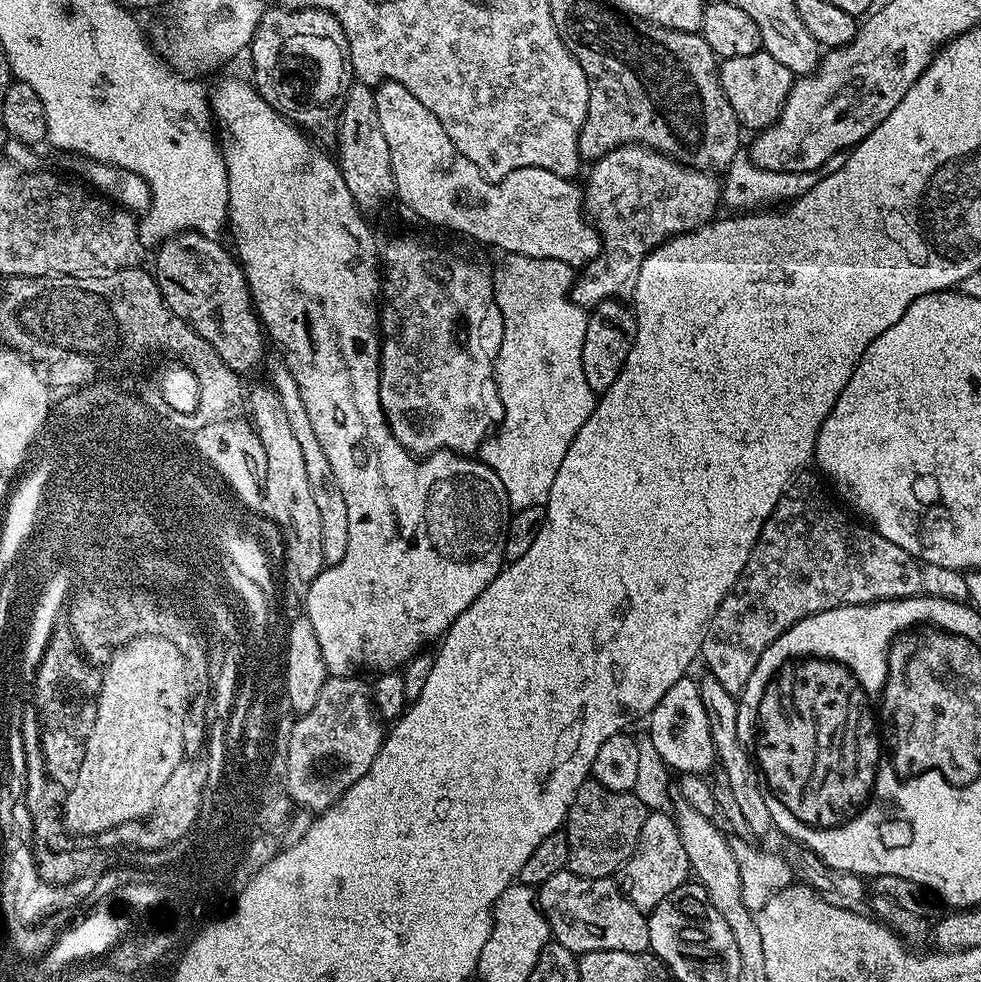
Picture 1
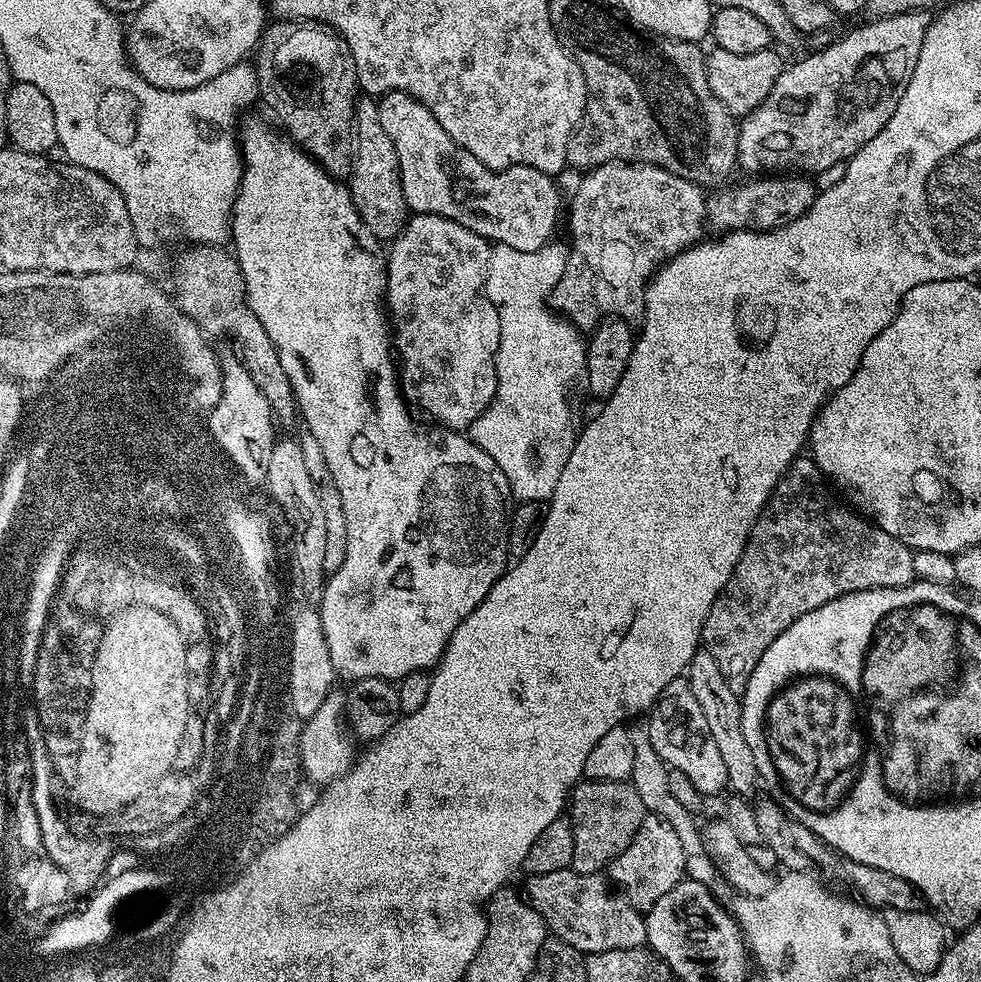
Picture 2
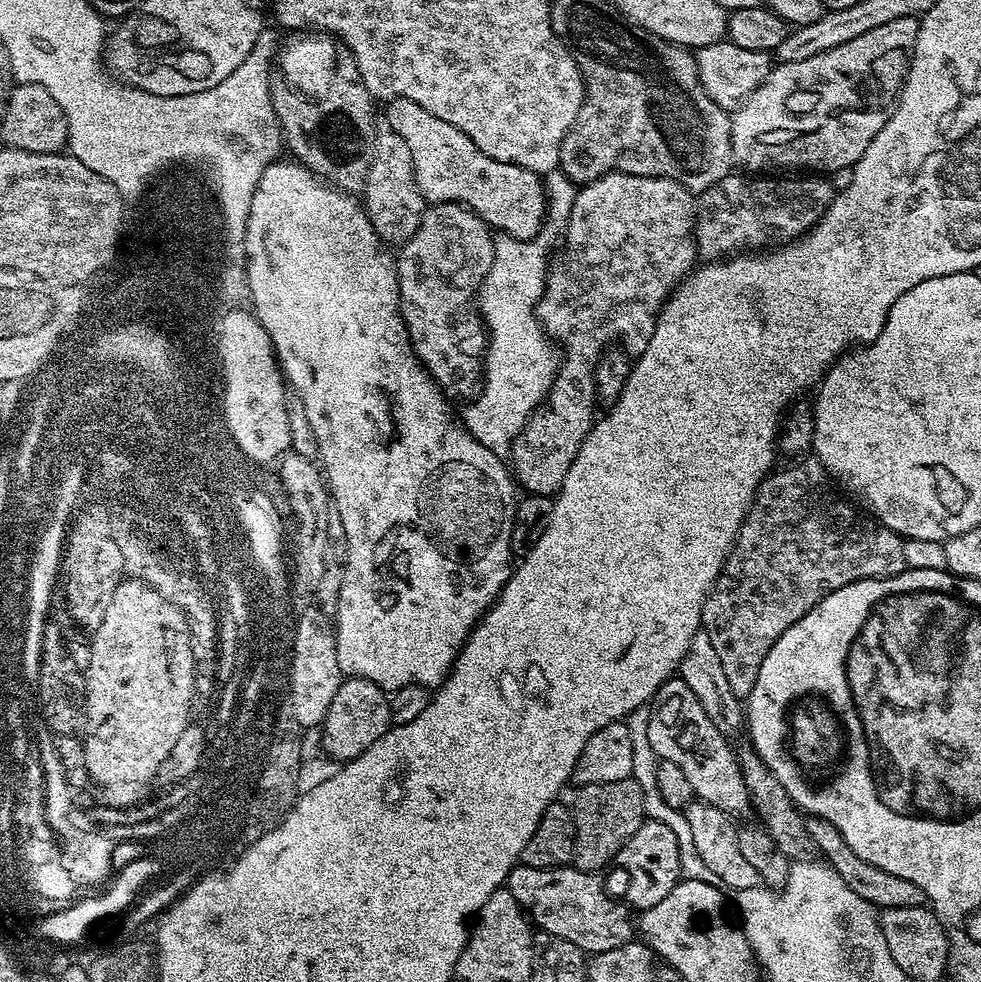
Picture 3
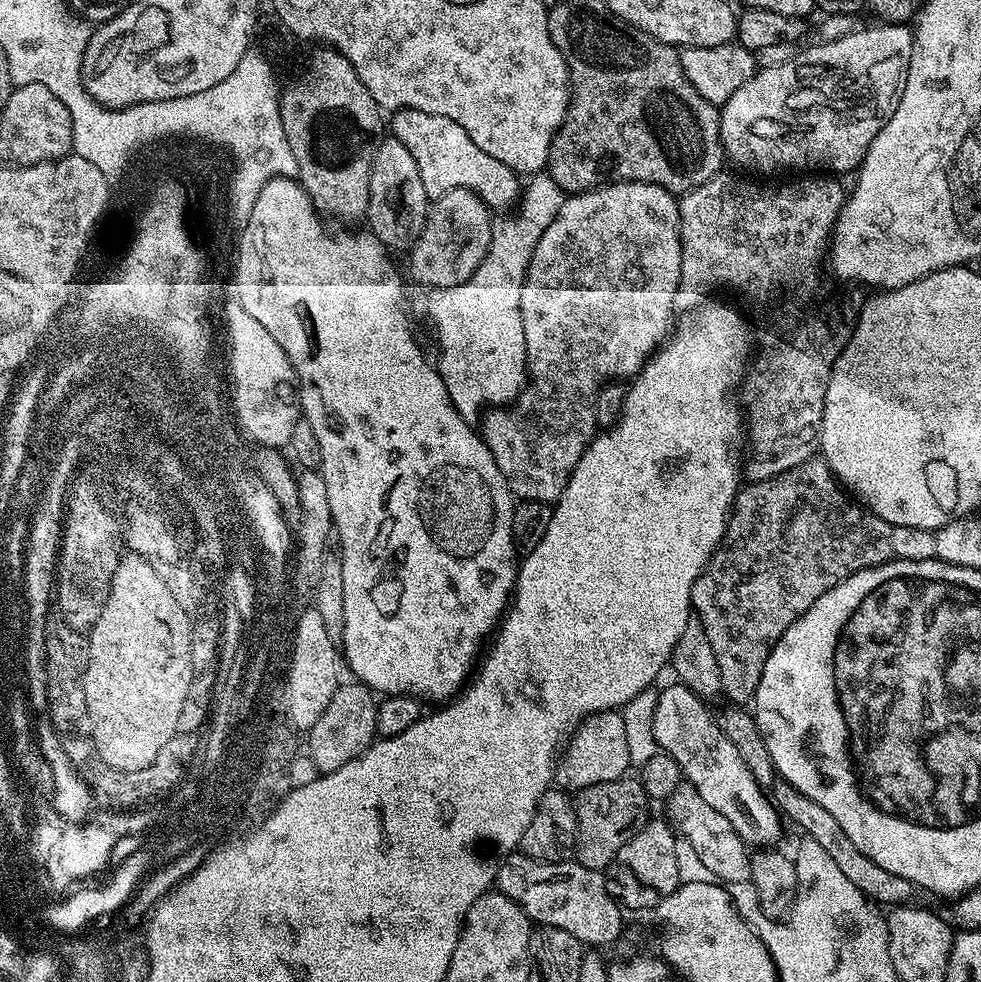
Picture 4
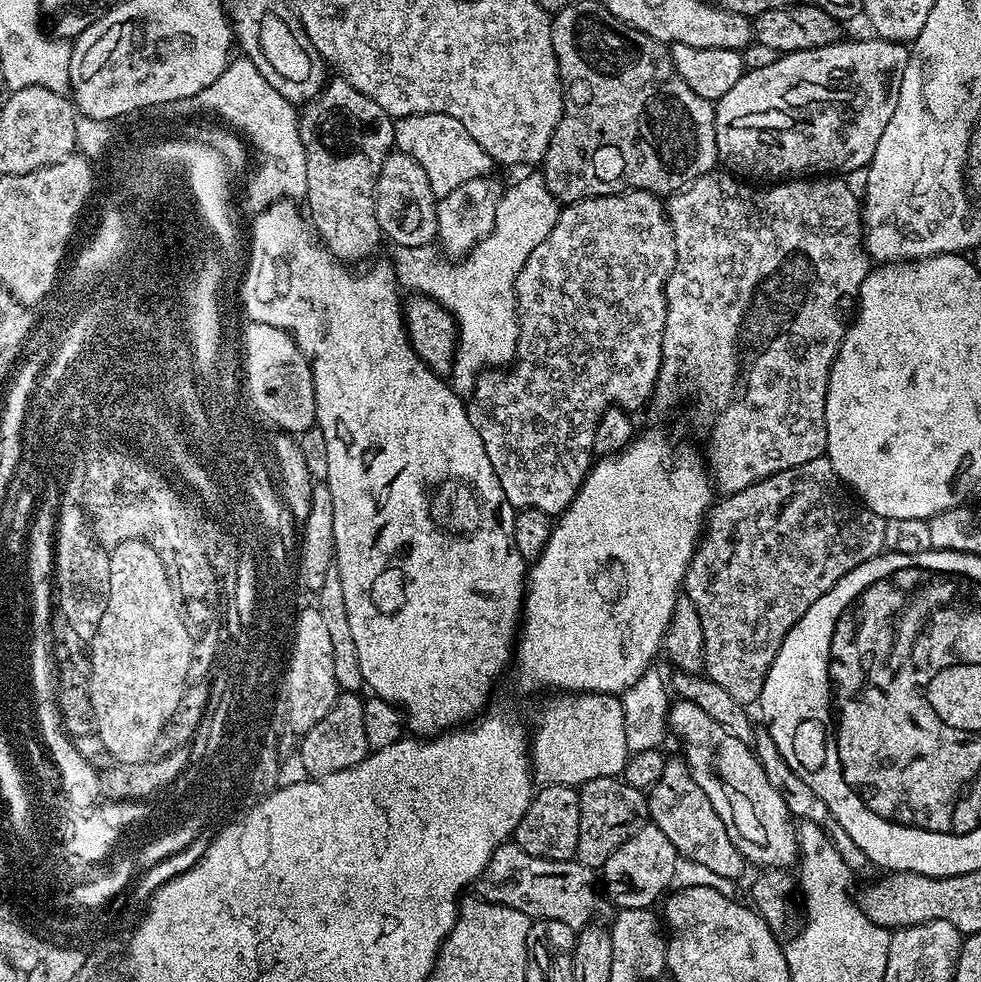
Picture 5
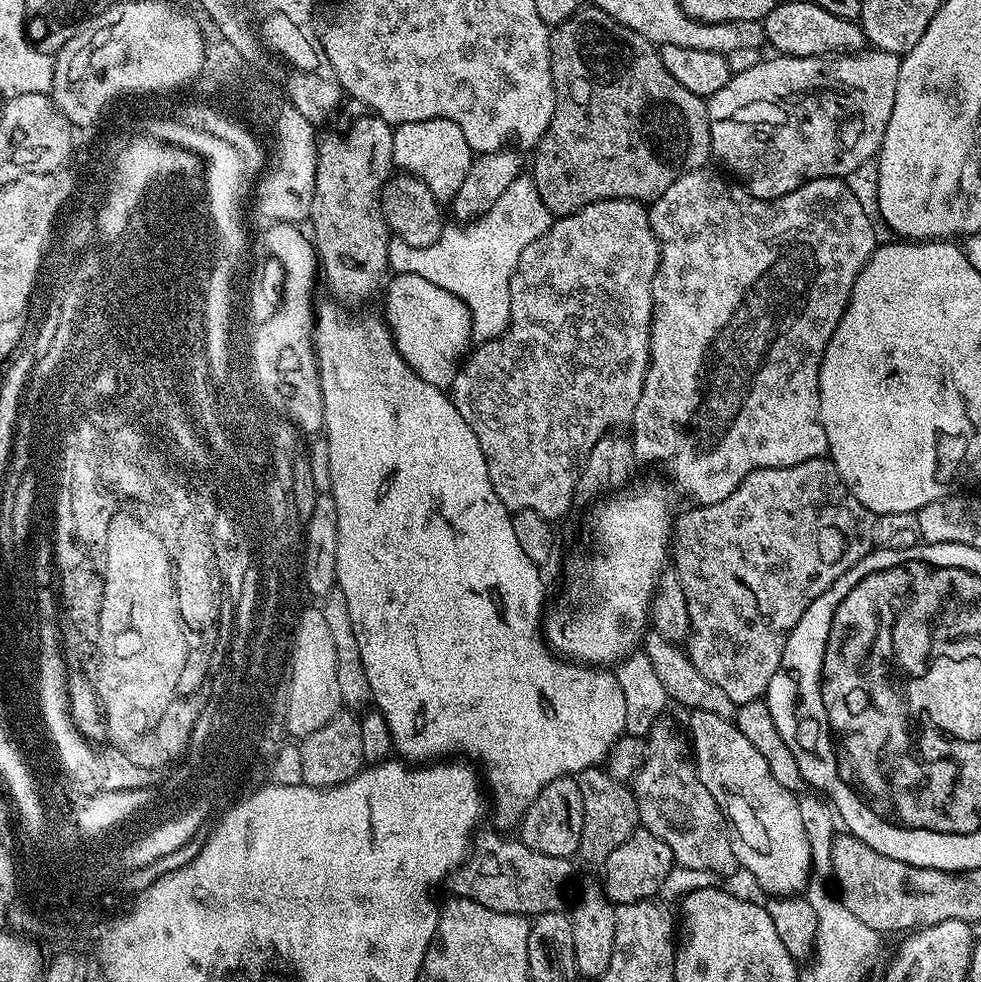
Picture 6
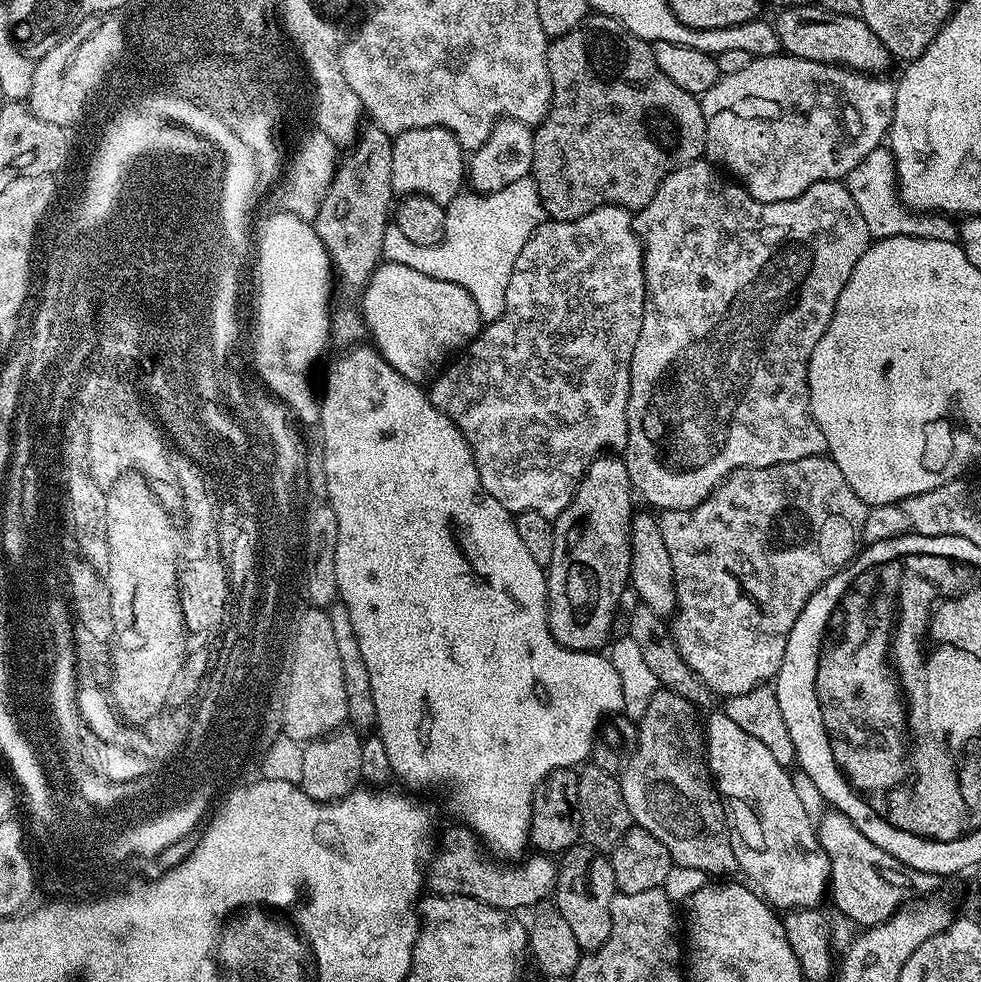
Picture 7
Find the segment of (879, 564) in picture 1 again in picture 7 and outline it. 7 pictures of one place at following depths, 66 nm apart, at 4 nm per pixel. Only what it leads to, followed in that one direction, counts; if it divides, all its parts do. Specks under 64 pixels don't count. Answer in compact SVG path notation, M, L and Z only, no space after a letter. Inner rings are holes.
M827 455L811 456L810 458L798 458L798 462L786 462L785 464L775 464L774 466L762 466L761 468L739 468L737 472L731 472L724 481L717 486L714 491L705 498L701 504L686 510L674 510L673 512L664 512L659 517L660 529L662 530L662 539L666 542L666 550L670 550L670 562L674 566L674 582L676 583L676 606L677 609L670 620L670 631L674 642L678 646L678 650L682 654L682 658L686 662L686 666L690 666L690 670L694 670L694 674L700 677L705 686L712 691L717 697L727 698L729 696L737 696L738 694L746 694L750 690L767 685L769 682L775 681L780 667L782 666L782 658L786 654L786 642L790 642L790 630L794 630L794 622L798 622L798 614L802 614L802 610L806 606L806 602L810 602L810 598L817 592L820 587L830 578L834 578L834 574L838 574L846 565L851 564L858 555L858 549L862 544L864 535L864 523L866 522L866 514L869 505L862 502L862 498L858 498L858 494L854 494L854 490L850 490L850 482L846 482L846 478L842 478L842 470L838 470L838 466Z

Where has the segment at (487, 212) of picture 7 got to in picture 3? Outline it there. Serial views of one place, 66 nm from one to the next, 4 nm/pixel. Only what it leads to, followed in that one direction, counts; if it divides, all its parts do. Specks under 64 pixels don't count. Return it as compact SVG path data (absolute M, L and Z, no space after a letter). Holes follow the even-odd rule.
M559 170L543 173L542 179L546 211L540 232L533 240L497 235L492 242L494 258L478 293L478 311L486 329L482 387L475 399L465 403L468 405L464 408L464 416L462 412L462 423L473 438L501 458L509 455L516 435L524 429L533 412L548 399L548 392L562 363L561 349L544 335L544 327L536 316L536 304L544 293L550 257L563 241L564 231L568 228L578 186Z

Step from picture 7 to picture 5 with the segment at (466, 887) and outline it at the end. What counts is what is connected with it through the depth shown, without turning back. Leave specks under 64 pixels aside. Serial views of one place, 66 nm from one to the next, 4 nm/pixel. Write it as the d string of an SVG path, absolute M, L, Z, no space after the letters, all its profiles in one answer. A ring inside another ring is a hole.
M505 842L496 847L492 861L484 867L484 874L476 881L474 891L481 900L522 910L522 914L533 920L566 922L566 926L577 930L593 923L600 908L598 876L593 869L575 858L547 860L531 856L515 842Z

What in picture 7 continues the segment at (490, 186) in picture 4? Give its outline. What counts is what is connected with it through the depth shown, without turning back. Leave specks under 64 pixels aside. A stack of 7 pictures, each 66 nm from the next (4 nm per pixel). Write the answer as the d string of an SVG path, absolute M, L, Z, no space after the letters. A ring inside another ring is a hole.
M415 128L395 133L390 158L392 191L401 197L425 196L447 205L466 184L466 152L445 128Z

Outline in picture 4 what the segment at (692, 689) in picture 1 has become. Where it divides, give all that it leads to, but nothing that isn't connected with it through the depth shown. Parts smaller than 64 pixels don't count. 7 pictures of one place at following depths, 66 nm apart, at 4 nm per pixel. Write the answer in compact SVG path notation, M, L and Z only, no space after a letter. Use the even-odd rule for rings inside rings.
M672 682L669 688L660 688L658 693L653 730L659 751L669 755L678 764L683 779L691 784L694 790L698 790L698 794L702 794L706 803L714 806L714 810L718 810L718 814L722 814L722 818L726 818L730 826L734 826L734 830L743 838L745 845L753 849L767 849L775 845L777 843L775 840L780 836L781 813L770 799L769 793L756 781L754 774L750 774L746 762L742 762L742 754L738 754L734 742L730 742L730 738L722 734L717 717L711 716L707 706L704 705L707 703L701 697L694 695L685 684L679 682Z

